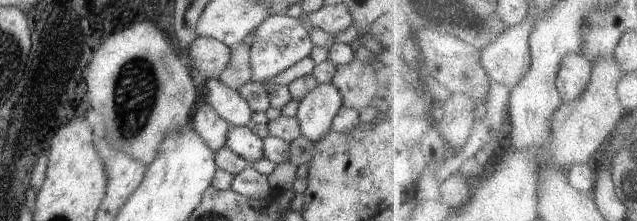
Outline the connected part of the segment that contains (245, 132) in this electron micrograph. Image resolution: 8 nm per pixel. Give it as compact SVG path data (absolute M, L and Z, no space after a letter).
M230 125L226 136L226 147L244 158L250 165L264 157L262 154L263 140L252 132L250 126Z

